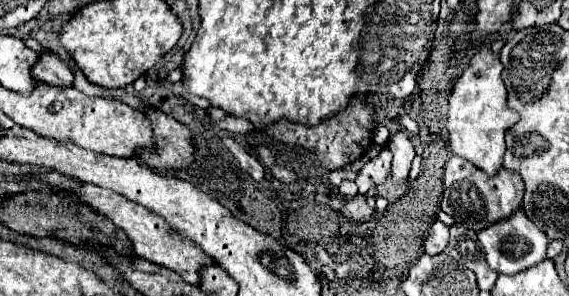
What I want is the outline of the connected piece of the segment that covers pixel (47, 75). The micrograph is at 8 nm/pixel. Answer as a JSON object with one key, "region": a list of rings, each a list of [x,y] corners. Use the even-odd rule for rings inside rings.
{"region":[[[42,53],[42,61],[40,65],[36,65],[36,75],[40,81],[54,87],[72,87],[74,81],[70,67],[64,65],[62,59],[52,53]]]}

